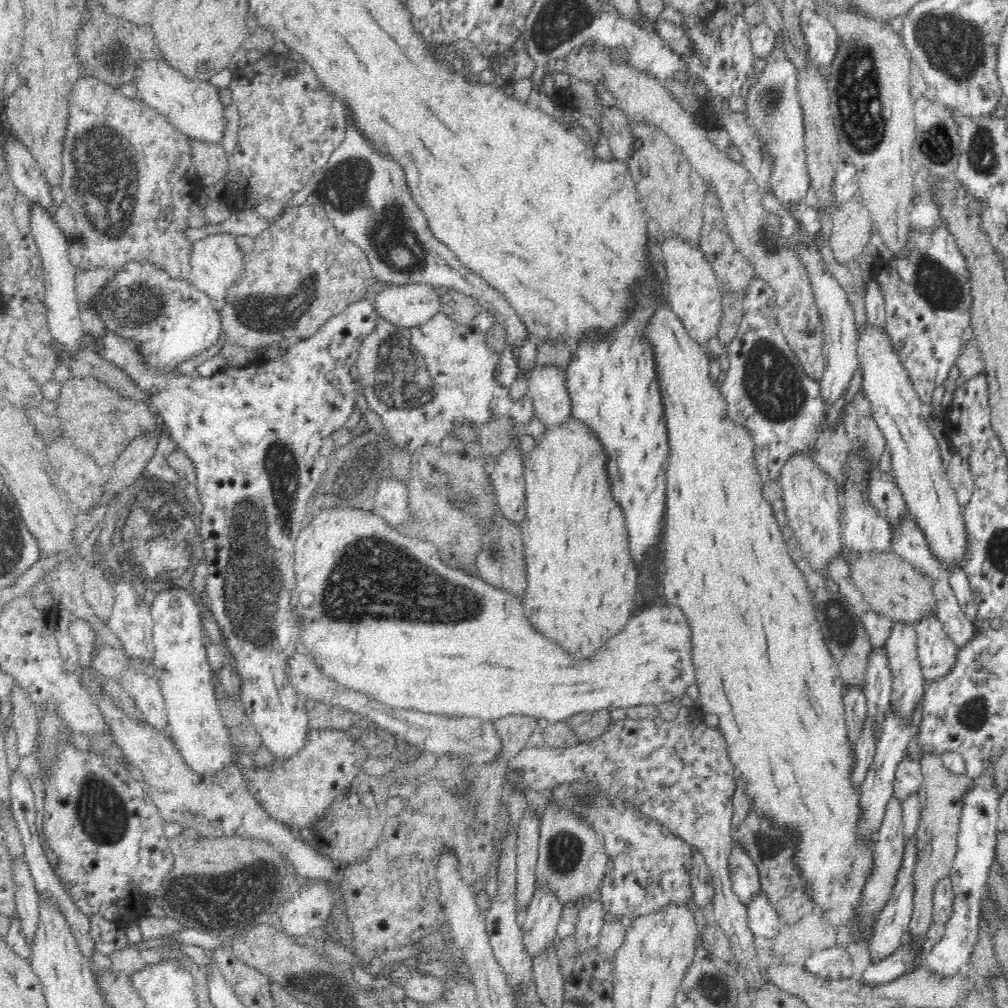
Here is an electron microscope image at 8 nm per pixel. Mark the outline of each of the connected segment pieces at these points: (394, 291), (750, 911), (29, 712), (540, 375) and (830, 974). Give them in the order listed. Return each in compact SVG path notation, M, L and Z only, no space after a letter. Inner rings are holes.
M424 283L384 286L372 298L382 319L402 327L414 327L440 313L443 303L434 287Z
M758 891L746 907L748 926L754 935L768 939L777 935L778 926L781 926L778 924L778 913L764 891Z
M19 684L13 686L8 700L11 703L9 709L9 720L11 720L10 726L14 728L16 736L18 737L17 754L22 756L22 758L28 757L35 750L34 741L38 738L38 710L34 707L34 703L31 701L31 697L29 696L29 692L25 688L22 688Z
M552 365L534 367L527 378L526 393L534 401L535 416L545 427L557 427L569 418L571 399L562 369Z
M836 945L822 952L812 954L806 960L806 970L820 979L840 980L852 976L852 958L845 947Z

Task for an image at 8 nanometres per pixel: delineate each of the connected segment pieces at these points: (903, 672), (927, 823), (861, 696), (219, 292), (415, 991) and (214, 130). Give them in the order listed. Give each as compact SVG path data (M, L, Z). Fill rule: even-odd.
M895 622L890 634L890 638L884 644L887 650L887 660L889 663L889 670L892 672L892 694L891 706L898 715L902 715L904 719L911 722L911 716L915 711L916 705L925 696L925 678L921 670L917 658L917 633L914 631L912 625L906 622Z
M927 752L919 758L923 774L923 785L916 792L921 801L922 810L919 816L919 825L915 832L916 837L916 868L914 868L914 906L908 930L905 933L907 942L912 949L916 949L916 958L912 960L909 970L917 969L925 965L925 951L922 950L922 942L926 938L933 915L934 888L942 879L950 875L952 864L957 852L958 828L960 828L960 816L964 795L972 786L974 779L962 773L960 776L951 774L942 764L938 753Z
M850 687L843 691L844 716L846 717L846 724L849 740L855 744L856 740L862 734L863 722L867 718L867 702L865 691Z
M216 233L192 243L189 281L200 292L205 292L206 295L210 295L217 301L223 300L228 294L228 289L239 280L245 269L245 258L238 249L236 237L230 233Z
M404 964L396 966L394 972L388 970L388 978L391 982L398 982L404 989L405 996L416 1002L425 1004L443 999L445 984L442 979L410 970Z
M142 60L136 68L135 81L137 96L150 105L150 108L158 110L158 113L169 118L173 126L183 134L194 140L221 144L226 130L224 106L218 93L220 89L211 85L208 80L190 79L175 68L172 68L162 60Z

